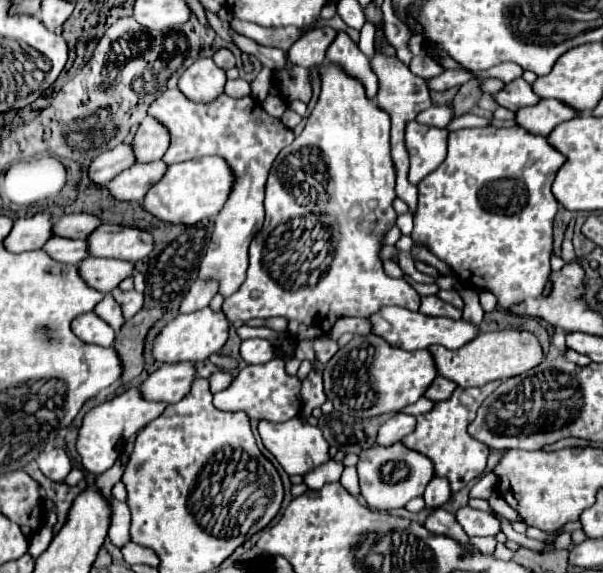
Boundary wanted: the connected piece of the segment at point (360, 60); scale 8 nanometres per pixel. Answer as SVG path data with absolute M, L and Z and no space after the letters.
M338 31L336 41L328 47L326 59L340 65L346 75L358 79L364 85L368 99L376 97L376 75L368 65L368 57L344 31Z

